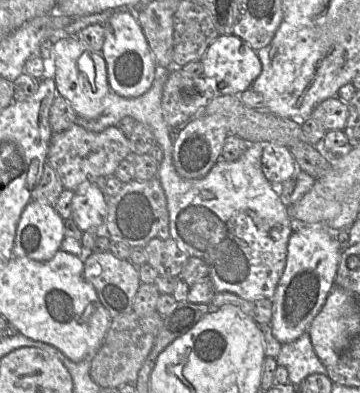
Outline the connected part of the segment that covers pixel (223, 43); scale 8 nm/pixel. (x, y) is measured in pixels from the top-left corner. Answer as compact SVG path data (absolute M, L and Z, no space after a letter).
M235 34L219 35L201 61L203 75L217 83L217 95L239 95L252 86L262 71L257 52Z

